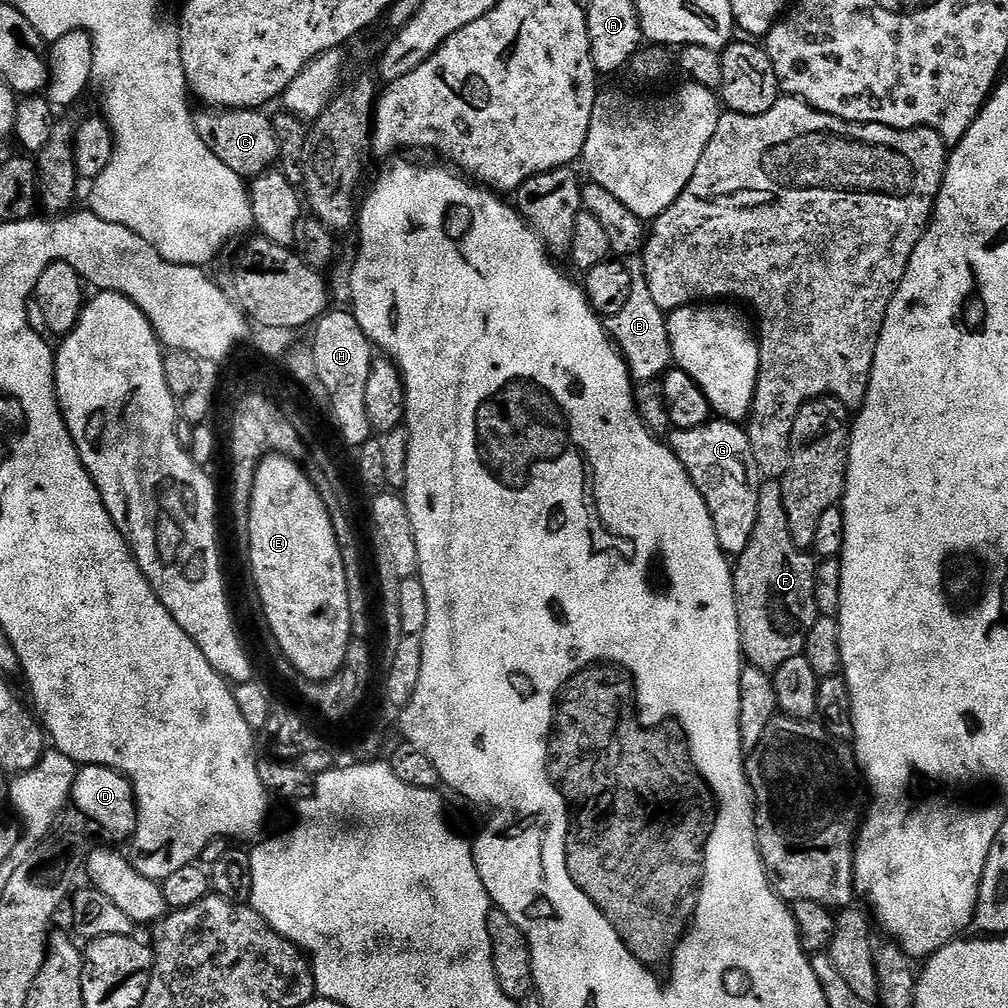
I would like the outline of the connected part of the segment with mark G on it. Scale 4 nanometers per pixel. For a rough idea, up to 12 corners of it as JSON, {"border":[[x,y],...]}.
{"border":[[713,418],[670,447],[742,555],[762,483],[747,431]]}

